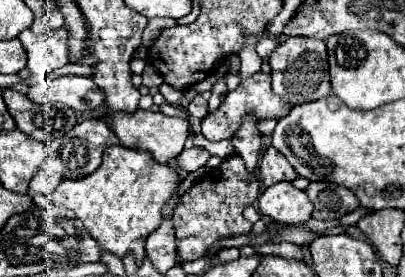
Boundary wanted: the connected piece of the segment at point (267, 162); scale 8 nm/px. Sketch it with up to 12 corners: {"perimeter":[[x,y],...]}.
{"perimeter":[[274,147],[260,159],[260,179],[268,187],[294,181],[296,171]]}

